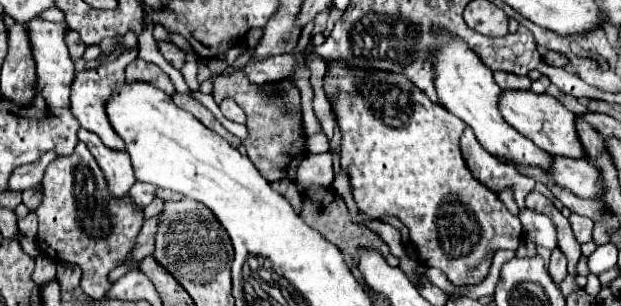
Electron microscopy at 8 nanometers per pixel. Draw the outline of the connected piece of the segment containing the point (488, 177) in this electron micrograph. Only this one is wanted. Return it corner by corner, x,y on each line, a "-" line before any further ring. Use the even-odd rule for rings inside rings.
468,127
464,129
464,133
460,137
460,149
462,149
462,157
468,165
468,169
472,171
472,175
478,181
482,181
494,193
500,193
502,189
510,187
514,191
516,205
520,209
524,209
524,199
536,185
536,181
532,177
518,173
512,165
500,165
500,161
496,161
488,153
484,153
484,149
476,141
472,129
468,129

